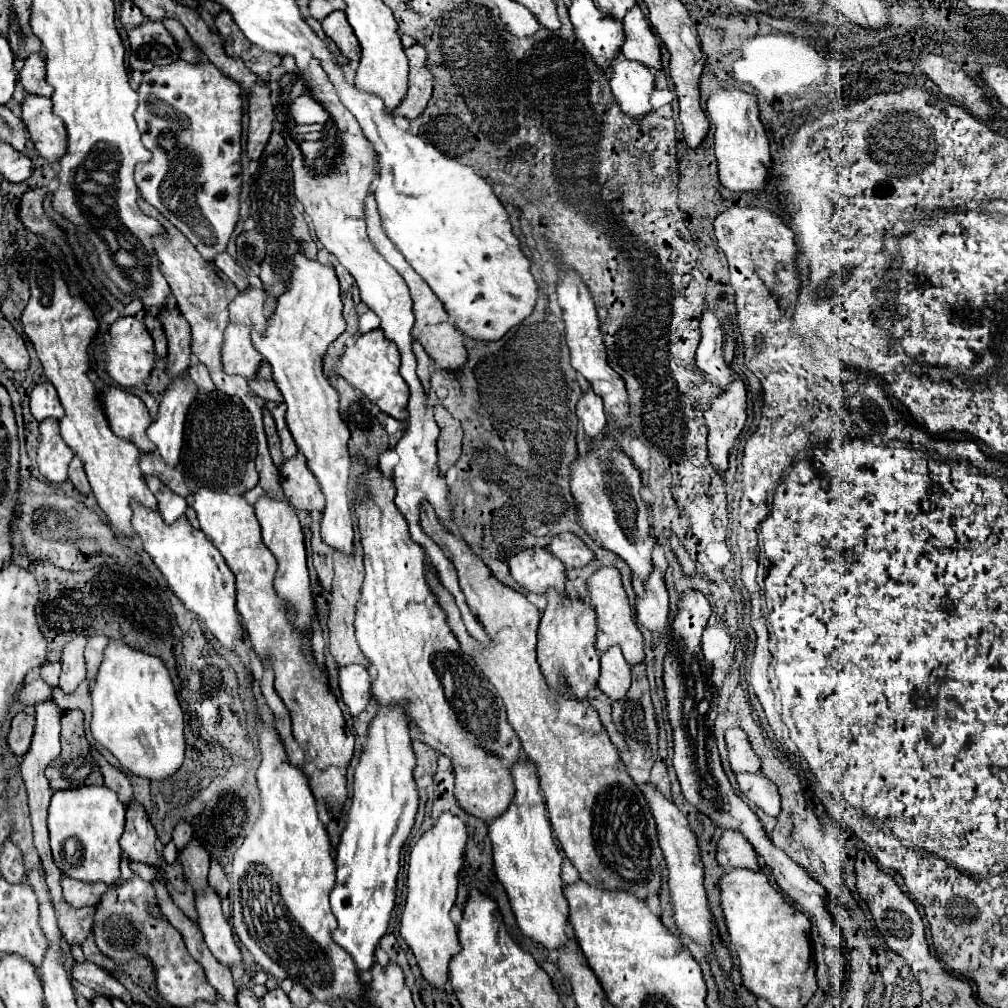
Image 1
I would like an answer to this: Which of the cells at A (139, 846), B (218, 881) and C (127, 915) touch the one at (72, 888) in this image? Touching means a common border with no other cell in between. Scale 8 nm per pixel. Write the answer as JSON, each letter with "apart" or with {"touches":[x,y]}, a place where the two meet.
{"A":"apart","B":"apart","C":{"touches":[101,895]}}

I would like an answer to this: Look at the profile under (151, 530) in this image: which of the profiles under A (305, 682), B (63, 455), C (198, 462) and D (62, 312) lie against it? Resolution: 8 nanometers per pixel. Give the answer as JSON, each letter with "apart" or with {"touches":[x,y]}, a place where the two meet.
{"A":{"touches":[231,571]},"B":"apart","C":"apart","D":{"touches":[132,514]}}

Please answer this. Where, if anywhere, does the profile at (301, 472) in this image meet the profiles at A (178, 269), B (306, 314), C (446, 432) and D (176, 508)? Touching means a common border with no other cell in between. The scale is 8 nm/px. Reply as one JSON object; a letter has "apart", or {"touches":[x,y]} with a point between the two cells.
{"A":{"touches":[278,480]},"B":{"touches":[315,479]},"C":"apart","D":"apart"}

